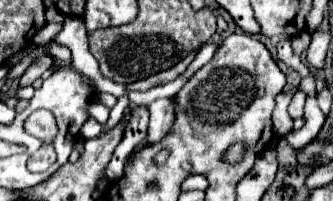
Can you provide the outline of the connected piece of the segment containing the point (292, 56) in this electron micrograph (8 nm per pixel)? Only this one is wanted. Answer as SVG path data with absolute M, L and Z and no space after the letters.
M285 38L283 42L277 44L277 54L279 54L279 60L283 60L287 66L295 68L295 70L301 74L301 78L311 76L311 70L309 70L309 68L301 62L301 58L293 52L293 48L291 48L291 38Z

